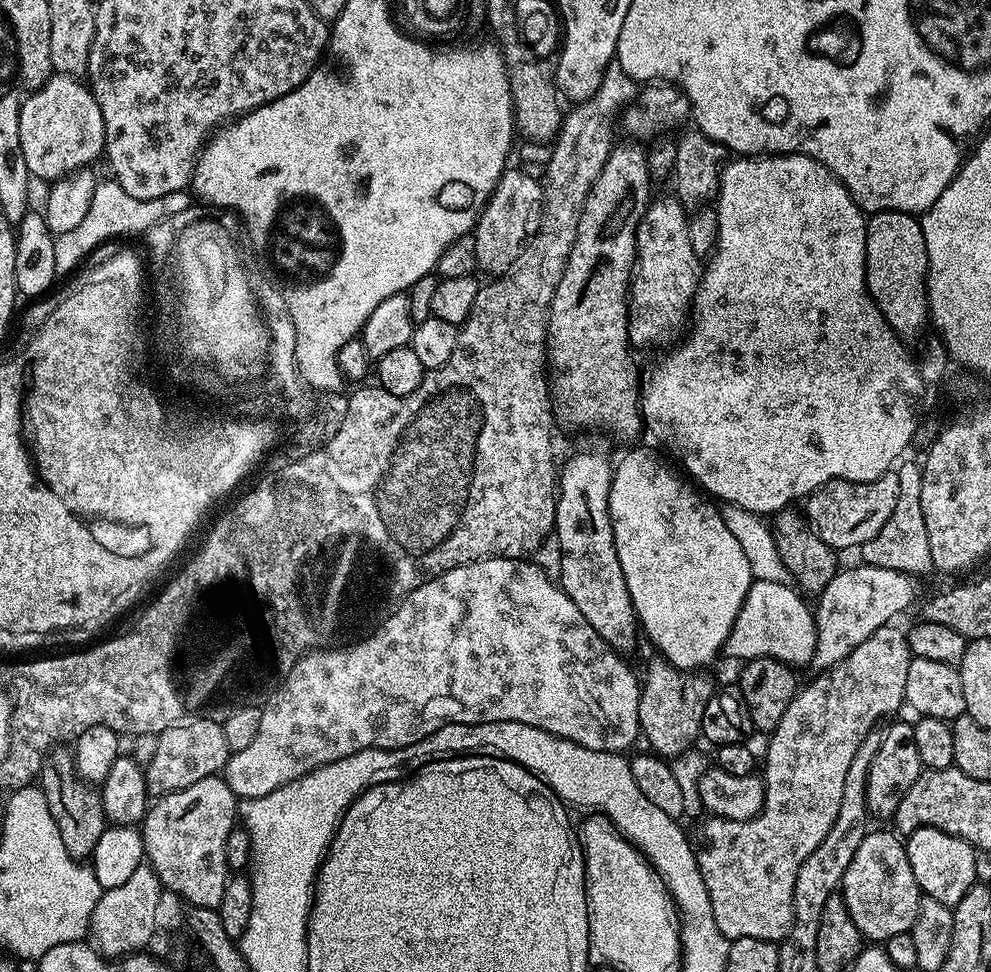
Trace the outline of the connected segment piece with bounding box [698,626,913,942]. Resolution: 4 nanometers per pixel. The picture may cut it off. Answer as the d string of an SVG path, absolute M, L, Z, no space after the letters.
M885 626L874 630L842 662L816 674L805 688L803 685L797 691L790 706L786 706L786 714L782 714L782 722L767 737L768 753L762 756L764 809L749 820L708 818L705 822L704 845L698 848L700 873L702 882L706 882L706 894L710 894L714 922L718 922L718 930L729 942L738 938L779 942L792 929L792 895L798 870L818 850L822 838L830 834L830 826L834 826L838 806L842 806L842 786L858 746L883 716L902 708L906 670L912 657L907 635L896 626Z

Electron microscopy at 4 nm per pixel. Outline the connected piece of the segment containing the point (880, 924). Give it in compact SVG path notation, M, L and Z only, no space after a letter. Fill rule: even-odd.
M892 830L869 831L864 835L862 846L850 858L850 866L846 866L838 892L844 897L850 918L854 918L854 926L858 926L861 937L868 942L883 942L894 938L894 934L911 932L922 899L914 870L910 870L905 841Z

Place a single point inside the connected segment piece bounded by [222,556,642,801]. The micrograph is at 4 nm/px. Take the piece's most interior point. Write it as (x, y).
(495, 640)

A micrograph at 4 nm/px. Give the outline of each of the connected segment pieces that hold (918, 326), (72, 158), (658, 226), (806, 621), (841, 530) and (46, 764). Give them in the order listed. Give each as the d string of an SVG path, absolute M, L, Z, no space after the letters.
M873 212L866 226L866 282L868 293L901 338L920 336L930 324L928 255L919 219L911 212Z
M54 74L43 86L29 91L27 95L20 105L18 138L22 138L22 154L26 157L29 177L36 179L37 176L40 180L55 182L72 172L95 165L95 160L104 156L102 110L98 110L92 89L83 79Z
M668 194L661 200L653 199L644 212L636 230L636 260L634 275L630 283L630 335L640 344L660 344L671 338L675 332L683 333L690 320L690 309L700 290L702 275L702 256L696 253L692 245L692 236L688 233L686 209L675 195Z
M753 579L738 621L741 661L770 658L793 670L799 669L799 664L811 665L816 649L816 617L813 609L804 605L805 597L795 587L788 586L778 580Z
M895 471L884 472L878 479L870 482L832 480L806 497L806 519L818 538L822 538L822 542L826 542L834 550L856 550L861 544L870 542L870 538L874 538L874 534L878 534L882 526L886 526L886 518L894 514L897 503L898 478Z
M57 746L45 756L40 767L38 786L44 791L46 806L50 806L54 826L58 826L58 834L62 834L62 846L66 846L68 853L76 860L87 861L98 838L102 837L106 821L99 791L76 775L71 747Z

